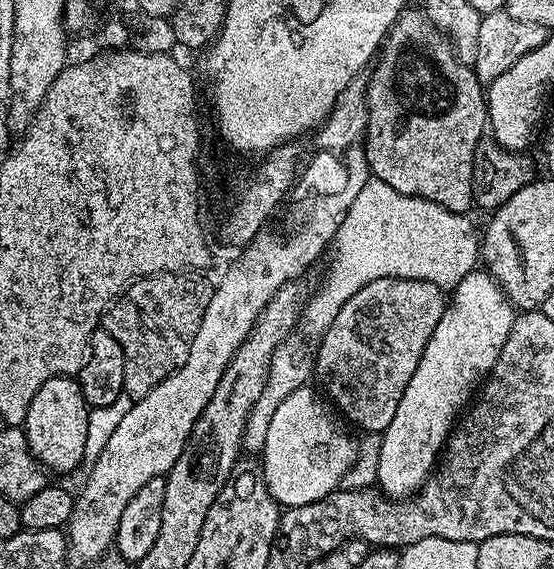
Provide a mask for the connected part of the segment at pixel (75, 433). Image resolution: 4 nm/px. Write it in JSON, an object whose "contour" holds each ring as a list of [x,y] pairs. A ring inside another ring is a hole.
{"contour":[[[53,377],[37,389],[27,410],[25,430],[32,457],[48,472],[71,471],[78,463],[84,462],[85,433],[89,433],[88,410],[78,378]]]}

